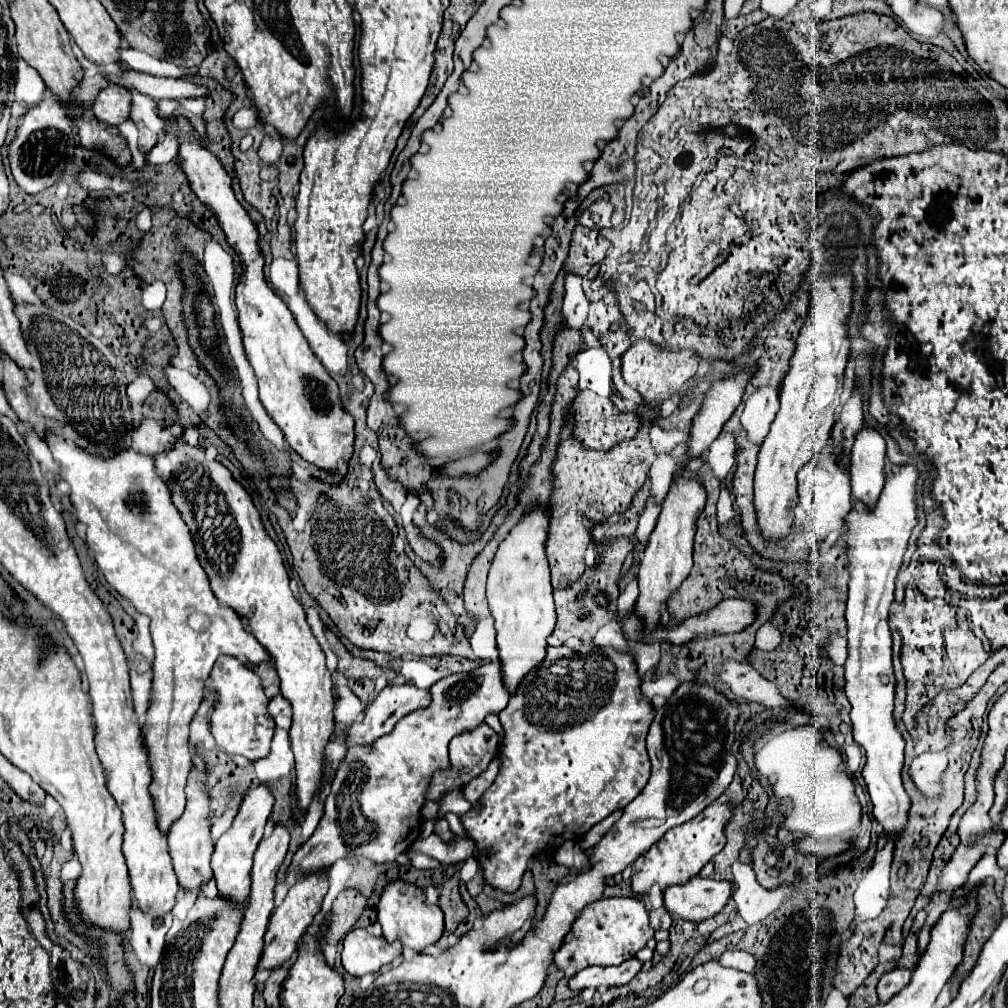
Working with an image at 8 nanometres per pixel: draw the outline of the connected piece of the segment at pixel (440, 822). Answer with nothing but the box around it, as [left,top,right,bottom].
[435,817,455,843]

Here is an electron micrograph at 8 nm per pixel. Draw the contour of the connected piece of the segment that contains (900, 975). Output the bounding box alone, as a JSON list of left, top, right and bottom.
[877,969,911,1003]

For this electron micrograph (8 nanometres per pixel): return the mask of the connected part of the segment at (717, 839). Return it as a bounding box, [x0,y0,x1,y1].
[631,801,731,895]

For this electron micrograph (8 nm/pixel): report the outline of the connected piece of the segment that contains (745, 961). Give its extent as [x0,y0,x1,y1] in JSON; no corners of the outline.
[719,949,759,973]

